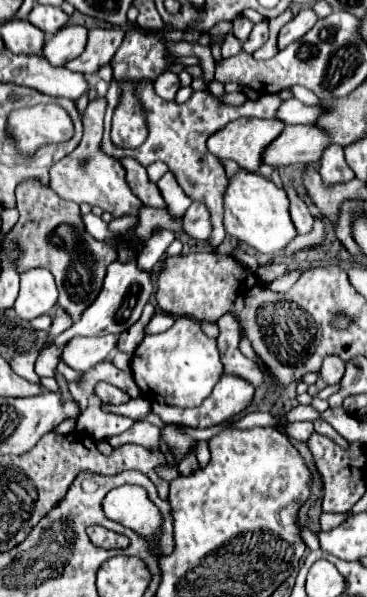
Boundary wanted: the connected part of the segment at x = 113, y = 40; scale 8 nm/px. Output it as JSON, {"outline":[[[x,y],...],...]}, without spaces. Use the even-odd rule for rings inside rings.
{"outline":[[[120,28],[90,30],[86,50],[78,58],[70,60],[66,66],[74,72],[88,72],[88,74],[98,72],[102,66],[106,66],[112,60],[114,52],[124,40],[124,34],[126,32]]]}

